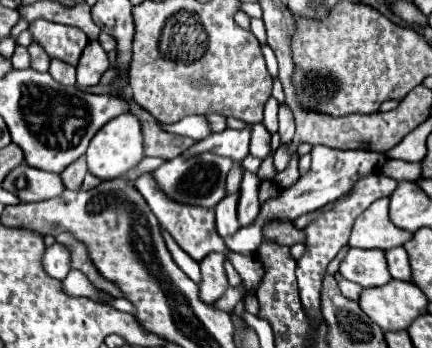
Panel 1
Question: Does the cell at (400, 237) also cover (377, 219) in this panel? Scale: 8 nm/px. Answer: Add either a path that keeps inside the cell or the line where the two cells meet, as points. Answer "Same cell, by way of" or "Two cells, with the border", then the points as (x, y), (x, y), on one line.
Same cell, by way of (385, 233)

